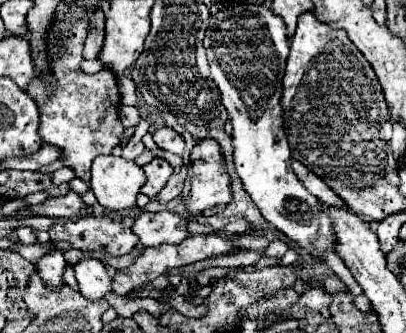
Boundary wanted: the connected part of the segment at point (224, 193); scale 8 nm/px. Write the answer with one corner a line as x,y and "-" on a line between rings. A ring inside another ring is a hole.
205,139
191,149
191,161
187,167
187,177
185,177
181,199
191,215
203,215
205,209
227,205
231,201
231,181
225,169
223,151
213,139

